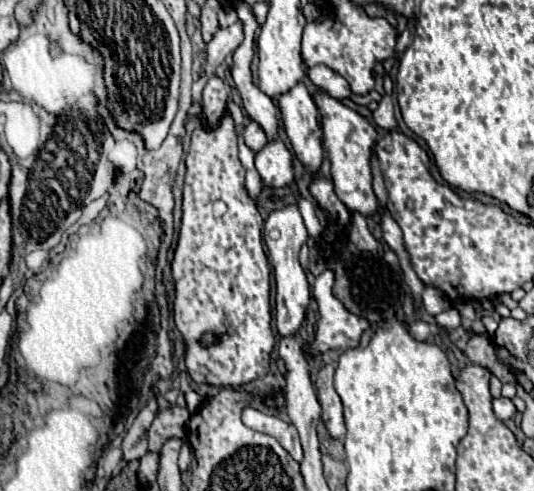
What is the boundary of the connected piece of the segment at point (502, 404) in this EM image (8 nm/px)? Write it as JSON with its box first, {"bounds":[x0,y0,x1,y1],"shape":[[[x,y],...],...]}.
{"bounds":[494,397,516,421],"shape":[[[498,397],[498,399],[494,399],[494,413],[496,413],[498,419],[506,421],[506,419],[512,419],[516,415],[516,407],[514,407],[514,403],[510,399]]]}

